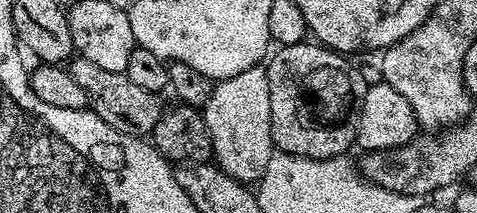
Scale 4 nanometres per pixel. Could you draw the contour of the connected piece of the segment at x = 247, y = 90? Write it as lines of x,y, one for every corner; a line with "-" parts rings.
263,66
251,67
236,77
221,79
213,86
210,97
204,102
202,114
212,142
212,159
227,175
245,185
255,184
266,173
270,157
274,153
270,129
270,81

